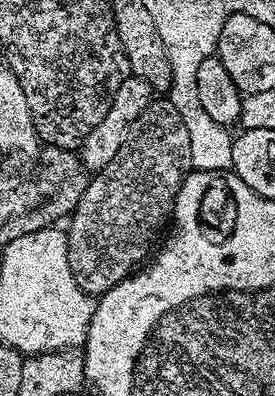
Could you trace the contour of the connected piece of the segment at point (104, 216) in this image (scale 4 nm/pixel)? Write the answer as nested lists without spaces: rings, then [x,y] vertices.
[[[152,100],[146,111],[142,111],[142,115],[138,115],[138,119],[130,123],[130,131],[126,131],[126,139],[122,139],[118,155],[114,155],[114,159],[110,159],[106,167],[91,174],[85,193],[78,200],[77,207],[67,222],[70,267],[74,271],[78,287],[82,287],[84,293],[102,295],[110,291],[118,283],[122,283],[122,279],[131,277],[137,266],[153,252],[154,246],[169,228],[176,196],[182,187],[185,175],[191,169],[190,131],[186,131],[182,115],[178,115],[178,110],[172,101]]]

